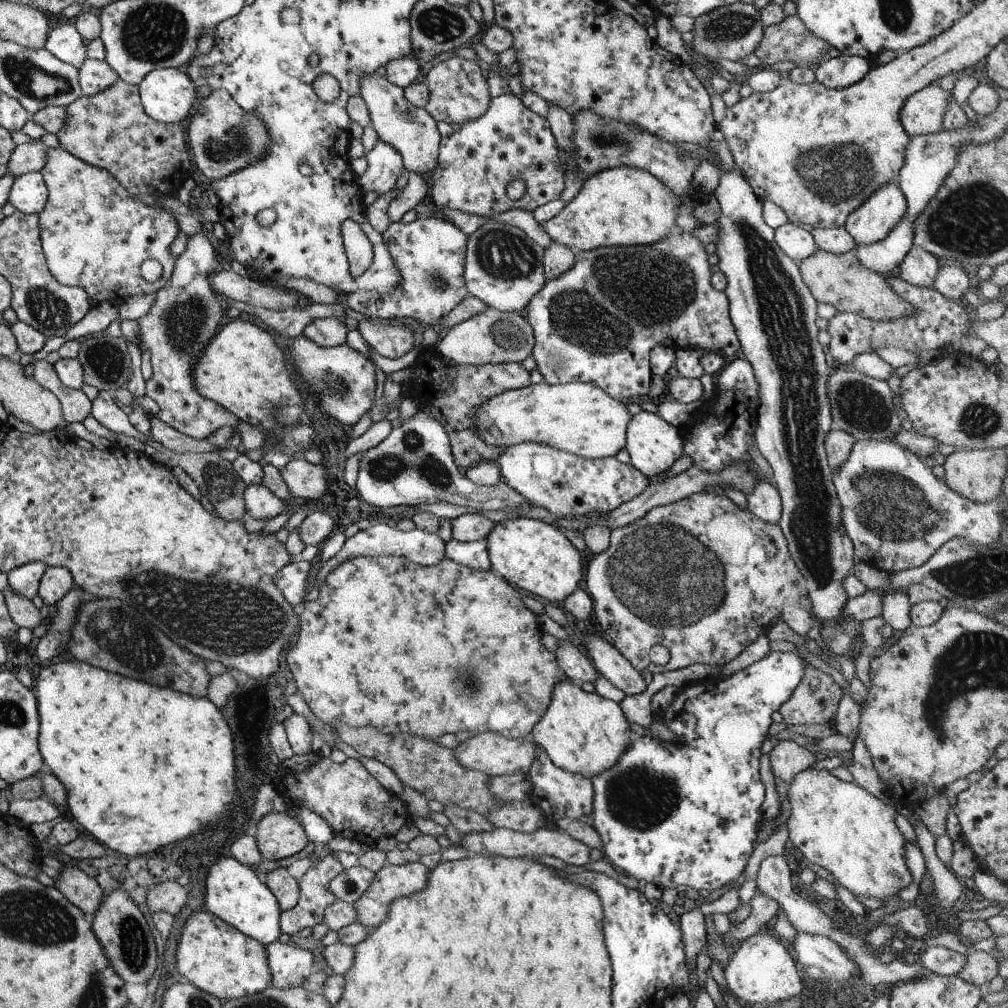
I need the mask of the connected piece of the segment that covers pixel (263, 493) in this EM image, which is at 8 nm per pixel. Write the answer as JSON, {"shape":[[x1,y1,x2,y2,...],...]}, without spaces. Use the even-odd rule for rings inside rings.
{"shape":[[263,484,246,486,243,496,245,513,254,520,267,522,284,510,285,503]]}

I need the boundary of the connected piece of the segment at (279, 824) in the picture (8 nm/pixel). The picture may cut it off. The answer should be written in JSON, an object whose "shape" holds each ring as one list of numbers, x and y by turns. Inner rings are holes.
{"shape":[[284,812,265,814,251,829,259,854,267,860,295,856,308,842,298,820]]}

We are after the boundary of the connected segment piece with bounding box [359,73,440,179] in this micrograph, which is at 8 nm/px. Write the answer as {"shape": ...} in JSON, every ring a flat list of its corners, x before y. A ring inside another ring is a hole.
{"shape":[[375,73,359,78,359,90,361,90,360,97,369,112,370,125,376,132,378,140,389,144,401,156,403,169,427,179,431,170,435,168,438,158,440,134,436,122,424,108,409,104,405,100,402,88,393,86]]}

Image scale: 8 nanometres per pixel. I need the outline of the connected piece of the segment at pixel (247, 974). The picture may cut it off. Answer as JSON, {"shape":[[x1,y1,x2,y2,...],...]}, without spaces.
{"shape":[[207,910,193,912,184,922,175,950,175,964,177,972,187,982,221,1002,257,994,271,985,264,945]]}

